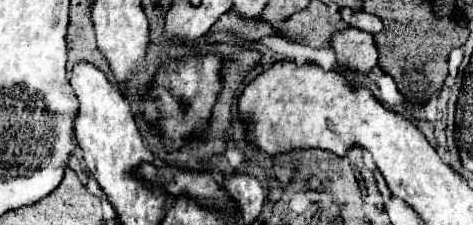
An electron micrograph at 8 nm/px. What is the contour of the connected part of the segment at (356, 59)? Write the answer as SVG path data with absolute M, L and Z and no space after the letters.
M358 28L334 32L334 36L330 38L330 46L334 48L336 58L342 66L352 64L360 74L368 74L378 62L378 52L372 34L362 32Z

